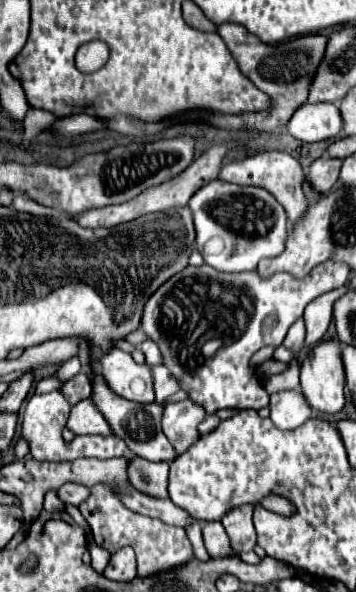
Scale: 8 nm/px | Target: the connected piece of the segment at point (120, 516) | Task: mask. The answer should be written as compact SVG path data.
M94 485L90 491L90 497L80 505L80 513L88 521L96 545L104 547L108 553L116 553L124 545L132 545L138 557L138 575L154 575L162 569L170 569L176 565L182 565L194 557L192 545L186 537L184 529L178 529L174 525L166 525L158 519L138 515L130 509L126 509L120 499L116 497L116 485Z

